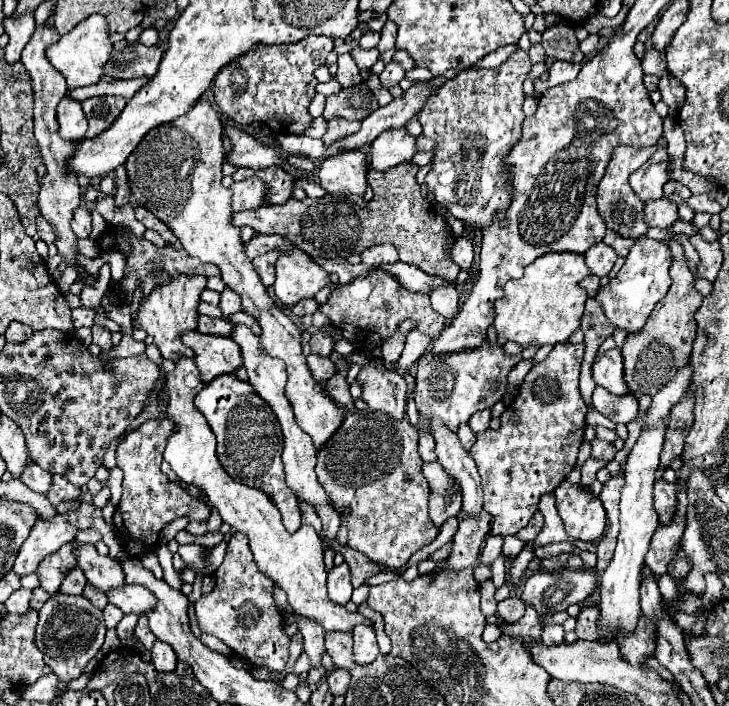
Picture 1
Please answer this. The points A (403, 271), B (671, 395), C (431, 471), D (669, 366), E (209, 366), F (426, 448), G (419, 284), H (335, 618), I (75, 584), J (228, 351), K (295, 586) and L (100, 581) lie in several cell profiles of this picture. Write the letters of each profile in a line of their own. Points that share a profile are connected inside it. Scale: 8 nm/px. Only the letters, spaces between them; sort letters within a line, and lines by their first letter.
A G
B
C
D
E J
F
H K
I
L

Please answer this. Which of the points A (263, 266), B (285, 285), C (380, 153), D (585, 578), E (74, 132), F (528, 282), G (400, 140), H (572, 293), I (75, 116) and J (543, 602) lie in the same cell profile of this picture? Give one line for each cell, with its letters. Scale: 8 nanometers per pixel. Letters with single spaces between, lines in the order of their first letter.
A
B
C G
D J
E I
F H

